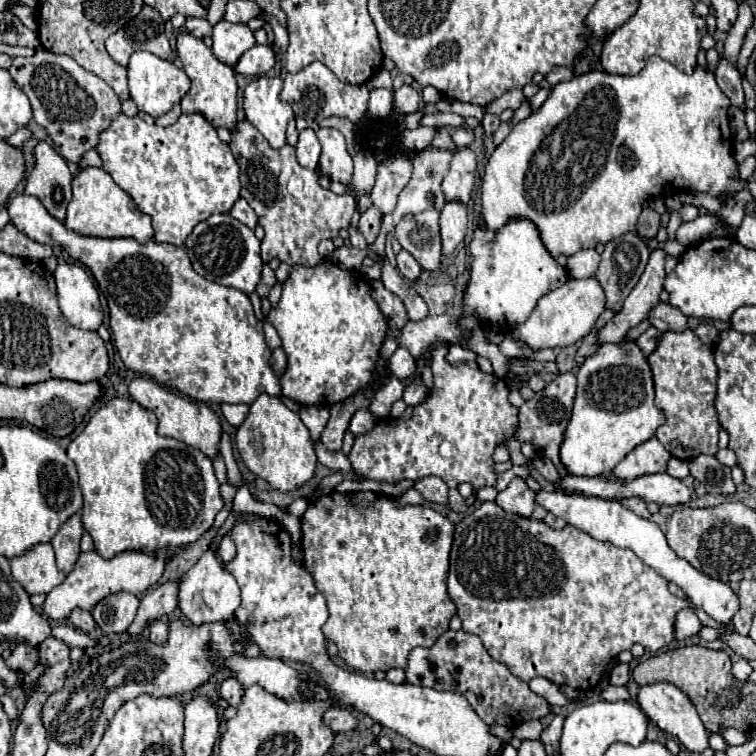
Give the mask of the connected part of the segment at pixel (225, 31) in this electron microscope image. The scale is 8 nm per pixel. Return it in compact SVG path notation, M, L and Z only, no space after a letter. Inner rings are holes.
M220 20L214 26L212 40L214 56L228 66L234 66L238 58L256 44L254 32L246 24L232 24L228 20Z

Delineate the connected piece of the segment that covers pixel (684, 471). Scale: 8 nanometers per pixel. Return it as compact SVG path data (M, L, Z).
M672 458L672 460L668 462L668 474L674 476L674 478L678 478L678 480L682 480L682 478L686 478L686 476L690 474L690 470L688 470L688 464L686 464L684 460Z

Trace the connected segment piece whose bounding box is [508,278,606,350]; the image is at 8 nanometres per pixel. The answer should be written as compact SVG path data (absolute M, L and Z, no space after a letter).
M596 278L568 280L564 286L542 296L538 300L538 306L532 312L532 316L524 324L512 328L508 332L508 336L514 336L514 338L530 344L530 348L534 348L534 350L564 348L564 346L570 346L590 334L596 320L606 310L604 304L606 304L606 296Z

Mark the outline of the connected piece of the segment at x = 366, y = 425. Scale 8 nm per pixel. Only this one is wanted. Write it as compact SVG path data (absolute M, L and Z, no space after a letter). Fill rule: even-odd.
M362 408L362 410L358 410L358 412L352 416L352 420L350 420L350 432L352 432L354 436L364 434L364 432L372 430L374 422L376 422L376 416L374 416L368 408Z

